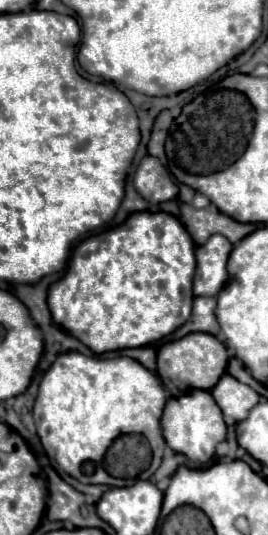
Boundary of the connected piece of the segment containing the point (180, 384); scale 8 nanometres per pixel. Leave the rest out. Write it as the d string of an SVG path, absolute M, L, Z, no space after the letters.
M187 334L181 340L167 342L157 352L157 374L161 382L169 388L173 396L181 396L187 390L209 390L213 388L219 378L225 374L227 368L227 348L211 334Z

